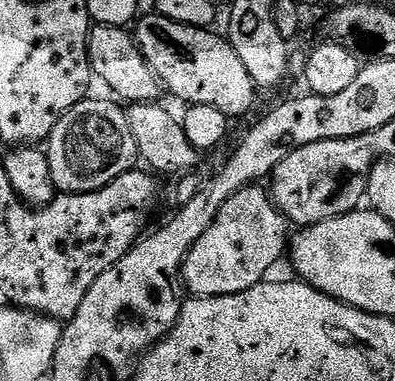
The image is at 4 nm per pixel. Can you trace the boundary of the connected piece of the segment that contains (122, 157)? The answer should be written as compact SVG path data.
M86 98L78 106L71 108L60 119L58 126L54 126L46 141L52 180L64 194L96 192L114 182L114 178L118 178L123 172L133 171L138 164L136 143L134 134L130 134L127 111L111 99L92 99Z

